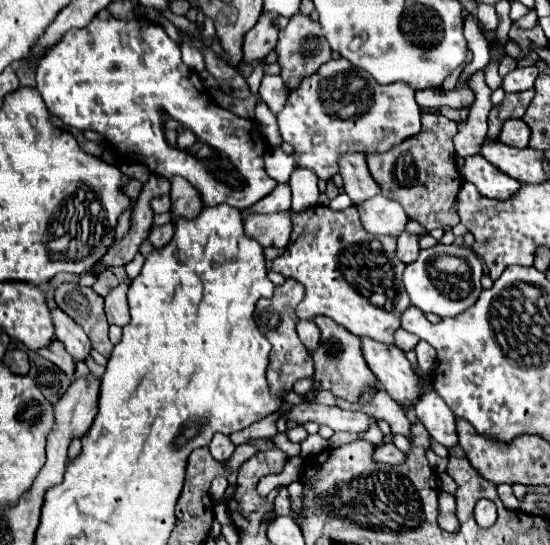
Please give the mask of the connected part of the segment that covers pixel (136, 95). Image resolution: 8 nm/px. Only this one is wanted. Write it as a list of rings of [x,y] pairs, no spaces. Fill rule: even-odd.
[[[94,18],[86,28],[82,30],[68,30],[64,34],[64,38],[40,60],[38,64],[38,70],[36,70],[36,82],[38,82],[38,92],[42,96],[42,100],[46,102],[48,110],[58,116],[66,126],[72,126],[72,128],[78,128],[78,130],[94,130],[98,134],[102,134],[114,148],[118,154],[134,160],[134,162],[140,162],[144,164],[152,174],[158,174],[158,176],[164,176],[164,178],[172,178],[172,176],[182,176],[186,180],[190,180],[202,200],[204,200],[204,206],[216,206],[216,204],[228,204],[228,206],[234,206],[238,210],[246,210],[250,208],[250,204],[256,204],[258,200],[262,200],[264,196],[268,196],[274,186],[276,186],[276,180],[272,180],[266,170],[264,170],[264,138],[258,130],[258,124],[254,120],[244,120],[244,118],[238,118],[236,114],[232,114],[230,110],[224,110],[220,108],[212,96],[206,92],[202,80],[198,74],[192,74],[192,70],[182,62],[180,58],[180,46],[176,42],[172,42],[168,38],[168,34],[164,32],[162,26],[158,24],[152,24],[152,22],[146,22],[146,20],[130,20],[130,22],[124,22],[124,20],[116,20],[116,18],[110,18],[110,20],[100,20],[100,18]],[[184,130],[190,130],[194,136],[196,136],[196,144],[192,148],[178,148],[178,136],[184,132]]]

